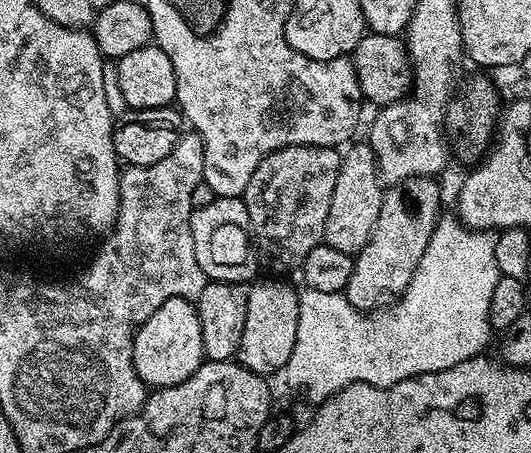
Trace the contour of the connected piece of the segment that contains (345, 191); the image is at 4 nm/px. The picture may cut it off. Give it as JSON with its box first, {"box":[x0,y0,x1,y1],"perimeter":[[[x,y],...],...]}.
{"box":[324,141,384,255],"perimeter":[[[365,141],[357,142],[349,147],[350,151],[342,154],[340,176],[336,176],[336,188],[332,192],[332,204],[328,208],[328,220],[324,224],[325,245],[340,248],[340,252],[352,255],[359,254],[364,244],[368,244],[376,216],[380,216],[384,193],[384,183],[378,177],[378,163],[374,160],[372,148]]]}

